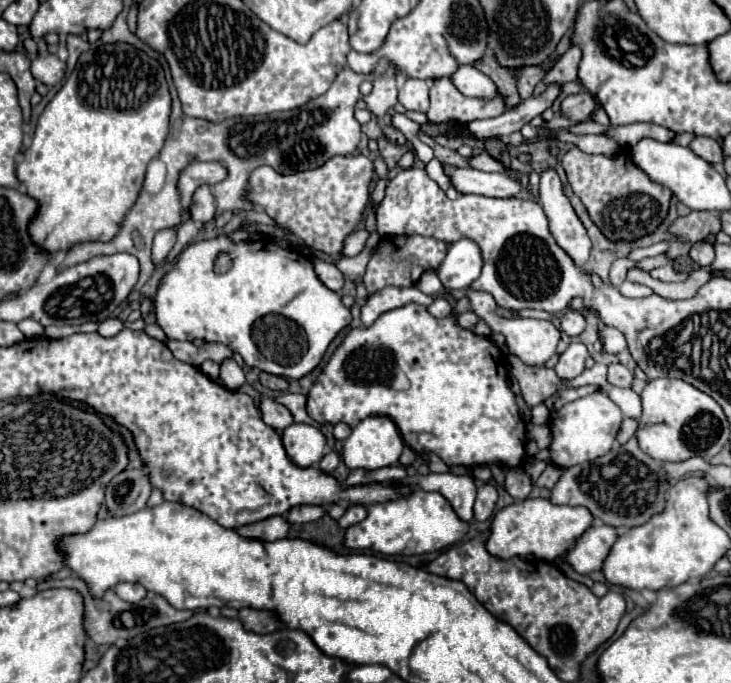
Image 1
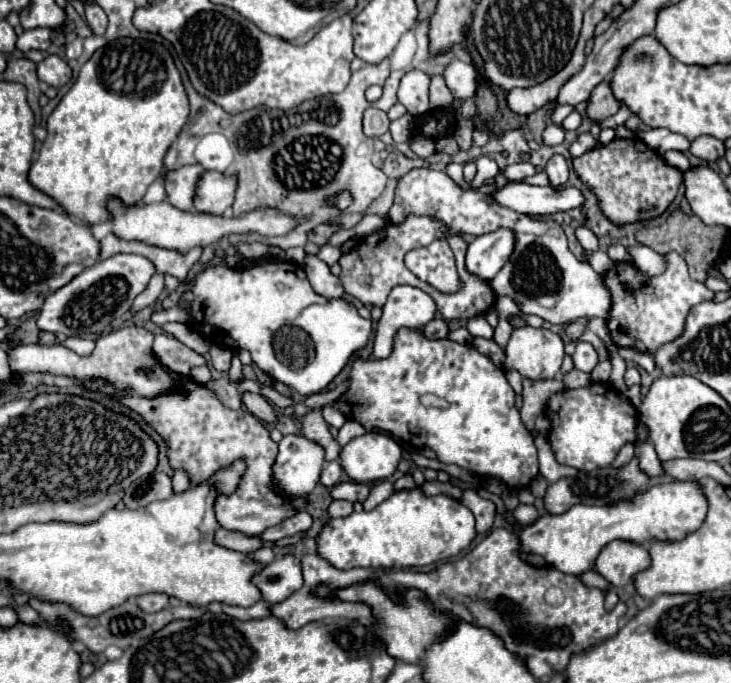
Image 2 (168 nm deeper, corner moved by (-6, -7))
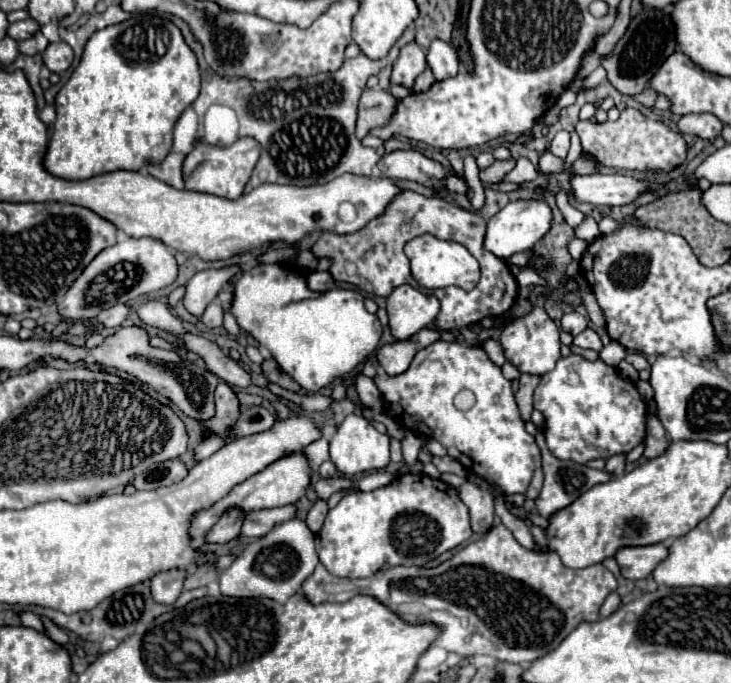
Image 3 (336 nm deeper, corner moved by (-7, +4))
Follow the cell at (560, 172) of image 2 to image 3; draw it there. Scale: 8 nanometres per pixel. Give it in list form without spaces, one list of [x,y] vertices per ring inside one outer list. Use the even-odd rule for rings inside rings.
[[[559,131],[551,141],[551,153],[557,157],[565,157],[569,151],[569,131]]]

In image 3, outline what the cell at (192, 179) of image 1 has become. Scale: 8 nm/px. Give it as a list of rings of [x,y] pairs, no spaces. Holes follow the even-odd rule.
[[[169,153],[161,163],[147,163],[145,171],[177,189],[183,189],[183,173],[181,173],[181,165],[183,165],[185,155],[183,153]]]

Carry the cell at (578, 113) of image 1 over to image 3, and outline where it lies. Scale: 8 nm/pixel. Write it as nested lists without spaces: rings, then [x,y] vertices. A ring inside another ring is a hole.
[[[645,7],[631,19],[625,35],[617,41],[613,53],[607,59],[603,59],[607,79],[613,83],[613,87],[619,93],[637,95],[649,85],[653,73],[657,73],[665,57],[673,55],[675,49],[677,49],[677,39],[675,39],[675,29],[673,29],[673,19],[669,9]]]

